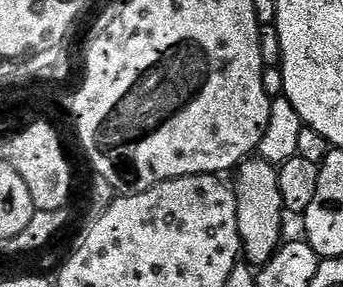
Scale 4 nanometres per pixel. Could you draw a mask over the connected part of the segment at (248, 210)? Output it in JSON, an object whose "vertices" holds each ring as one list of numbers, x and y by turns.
{"vertices":[[250,159,241,162,236,170,237,185,235,194,237,199,237,218,239,219,239,235,244,256,254,266,266,265,282,244,281,217,283,206,279,195,279,179,277,169,260,159]]}

